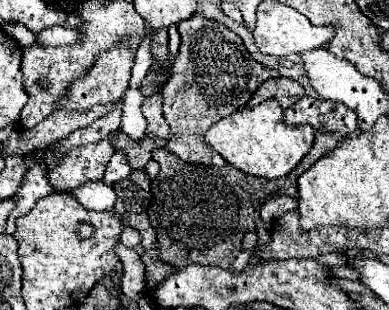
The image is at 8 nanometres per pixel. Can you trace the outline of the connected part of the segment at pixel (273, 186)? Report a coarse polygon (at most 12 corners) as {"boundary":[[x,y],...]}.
{"boundary":[[337,144],[313,148],[279,180],[153,160],[149,220],[159,260],[229,268],[273,196]]}

